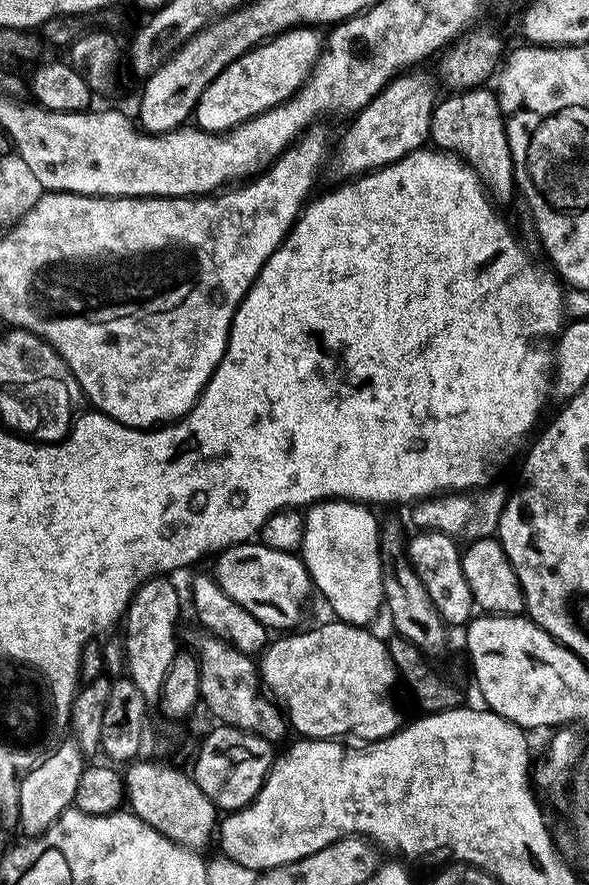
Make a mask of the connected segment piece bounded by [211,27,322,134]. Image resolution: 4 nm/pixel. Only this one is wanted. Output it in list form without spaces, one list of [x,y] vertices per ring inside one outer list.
[[[307,27],[294,28],[291,32],[282,32],[273,36],[271,40],[265,40],[263,44],[253,48],[246,57],[247,63],[252,63],[252,72],[244,68],[245,61],[239,59],[216,79],[214,92],[220,97],[212,104],[211,127],[217,133],[223,134],[229,128],[245,124],[260,112],[267,112],[268,109],[283,104],[303,86],[312,73],[316,57],[322,51],[319,43],[312,44],[308,32]]]

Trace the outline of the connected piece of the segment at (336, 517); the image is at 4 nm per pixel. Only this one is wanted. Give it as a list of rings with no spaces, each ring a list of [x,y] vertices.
[[[335,498],[331,500],[319,501],[317,506],[309,507],[305,511],[304,524],[303,524],[303,540],[300,543],[299,551],[300,557],[304,564],[304,568],[308,572],[308,577],[313,583],[313,587],[317,590],[317,593],[329,602],[335,617],[344,621],[345,624],[358,625],[365,627],[371,625],[371,621],[375,618],[376,614],[381,613],[383,598],[384,598],[384,580],[383,580],[383,564],[380,560],[379,552],[379,525],[376,524],[376,520],[371,513],[373,512],[367,505],[363,505],[357,501],[349,500],[337,500]]]

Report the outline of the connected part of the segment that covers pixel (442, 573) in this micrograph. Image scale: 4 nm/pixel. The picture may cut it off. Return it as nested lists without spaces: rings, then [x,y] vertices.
[[[417,531],[415,535],[412,541],[407,541],[406,559],[418,574],[418,578],[422,578],[422,586],[426,586],[430,602],[434,602],[445,625],[467,625],[474,616],[474,601],[470,594],[470,586],[466,582],[466,574],[462,574],[461,549],[456,548],[457,541],[444,532]]]

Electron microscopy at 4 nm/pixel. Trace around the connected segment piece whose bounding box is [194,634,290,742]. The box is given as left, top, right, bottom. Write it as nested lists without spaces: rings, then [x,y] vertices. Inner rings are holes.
[[[204,634],[200,649],[195,649],[194,655],[200,663],[200,700],[220,719],[217,721],[221,725],[241,728],[273,742],[283,738],[290,725],[283,711],[262,694],[258,664],[249,653],[240,652],[218,636]]]

